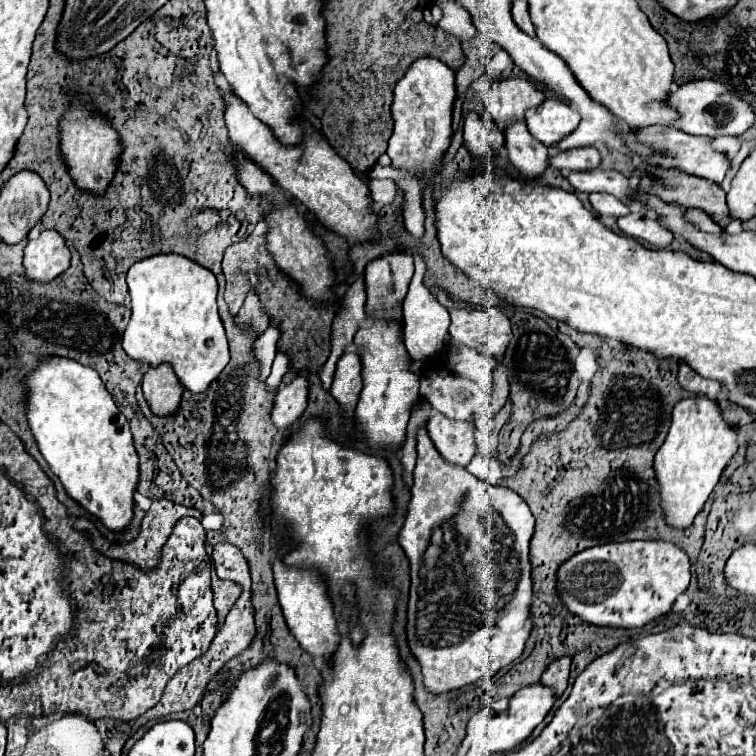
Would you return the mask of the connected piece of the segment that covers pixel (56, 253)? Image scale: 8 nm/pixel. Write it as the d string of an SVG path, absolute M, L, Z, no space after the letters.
M44 230L24 248L26 278L48 284L70 266L70 250L56 230Z

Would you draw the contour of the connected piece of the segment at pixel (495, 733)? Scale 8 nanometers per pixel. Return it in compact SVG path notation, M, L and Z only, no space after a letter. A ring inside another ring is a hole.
M536 684L536 686L530 686L530 688L522 688L520 692L516 692L512 698L510 698L510 708L506 712L500 712L500 714L494 714L490 718L490 724L488 724L488 730L482 738L482 744L480 748L488 754L502 754L502 752L510 752L514 750L518 744L522 744L530 734L532 730L544 720L544 716L550 712L552 704L556 702L556 696L552 690L544 688L542 684Z

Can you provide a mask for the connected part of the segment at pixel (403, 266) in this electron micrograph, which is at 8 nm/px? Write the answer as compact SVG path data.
M410 250L388 252L374 258L366 266L366 312L394 318L394 306L402 304L408 284L414 274L414 262Z

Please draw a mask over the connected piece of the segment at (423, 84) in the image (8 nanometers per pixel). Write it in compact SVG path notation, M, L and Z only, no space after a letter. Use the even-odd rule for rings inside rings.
M434 56L416 58L404 78L396 84L392 118L394 132L388 144L388 156L392 158L392 166L410 172L418 178L418 174L426 172L424 166L438 166L450 148L452 138L452 108L456 102L456 72Z

